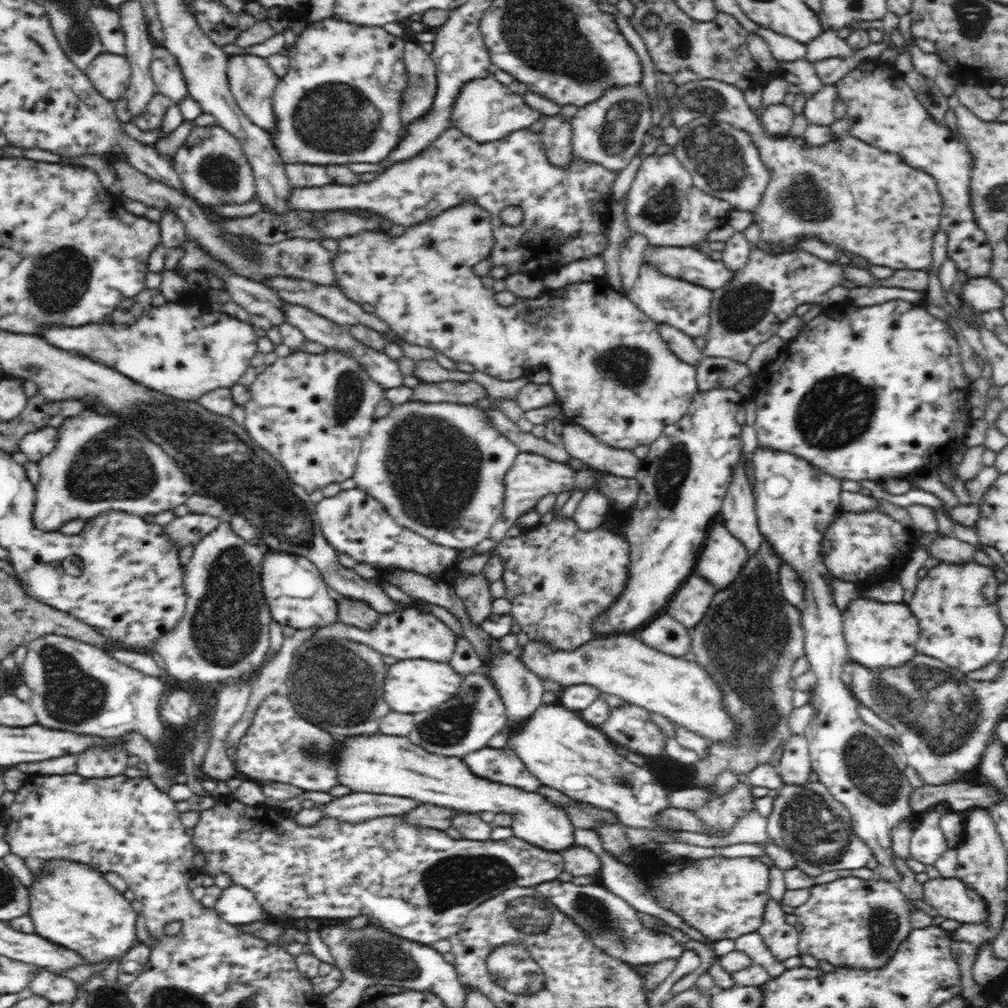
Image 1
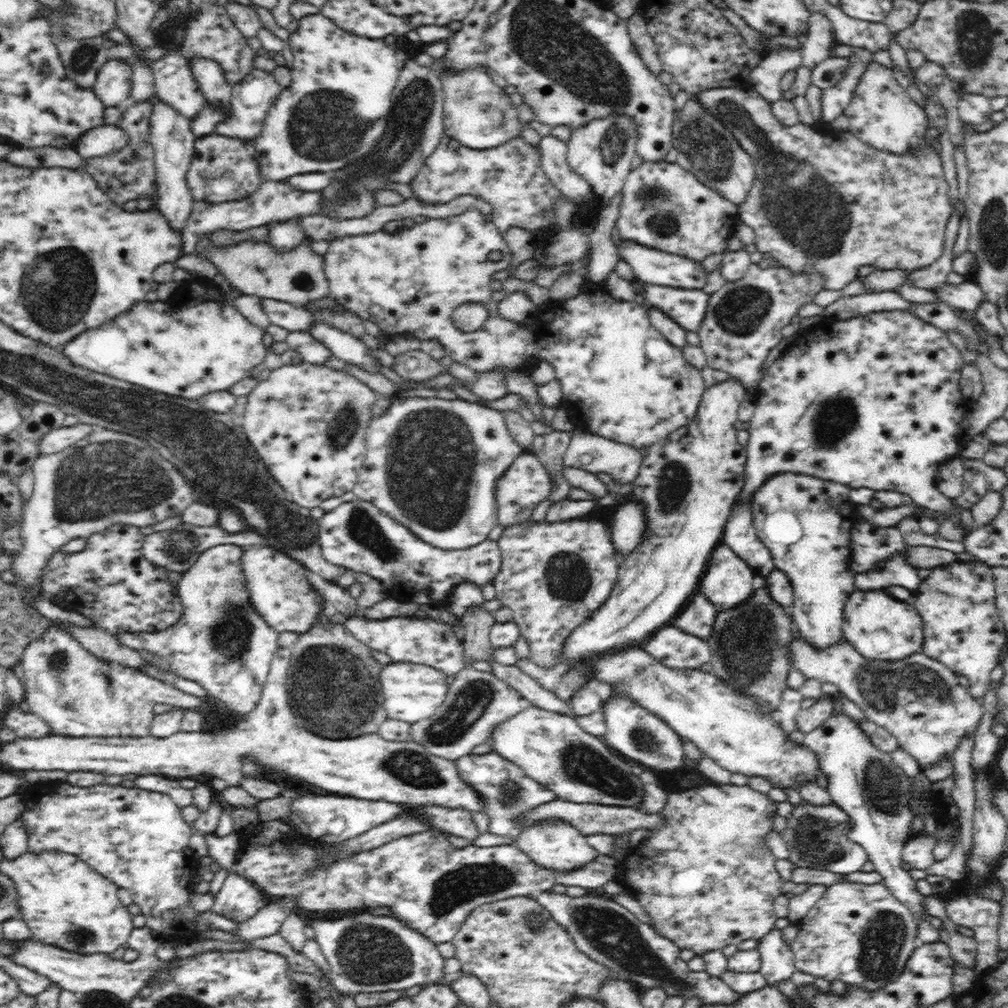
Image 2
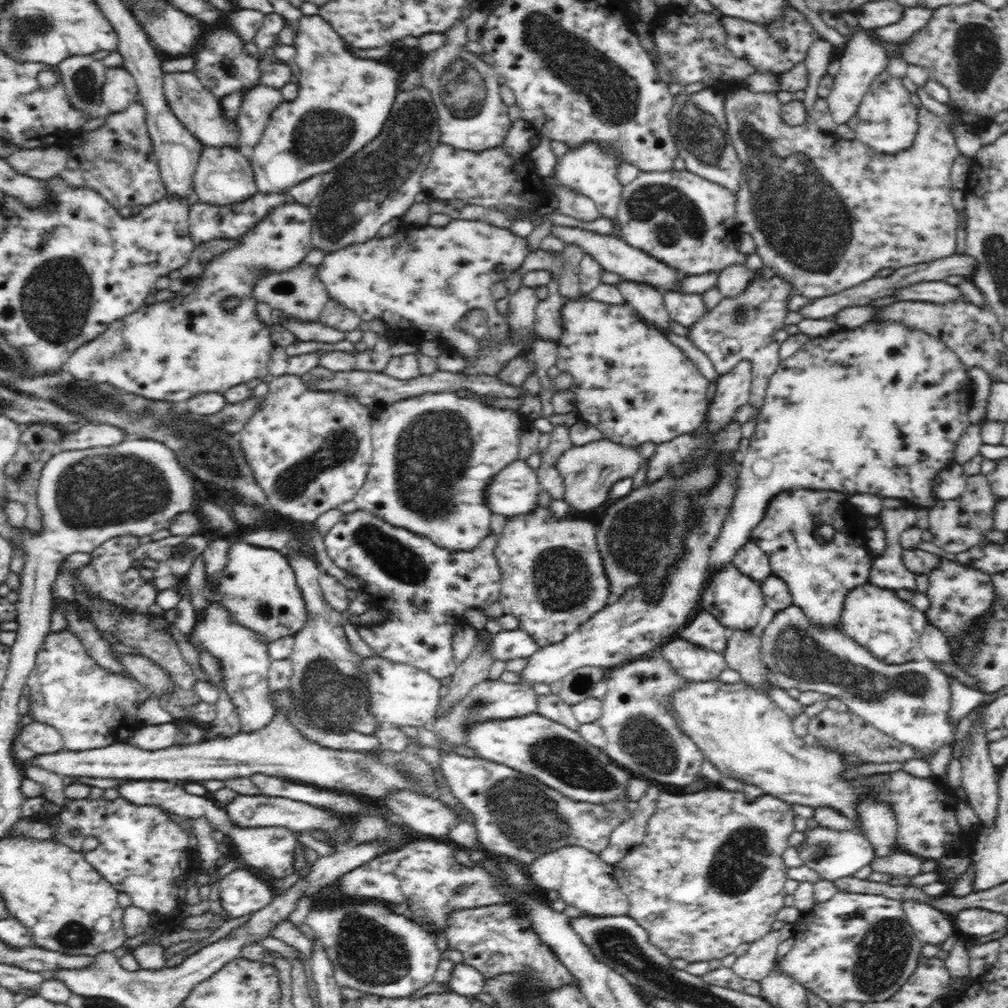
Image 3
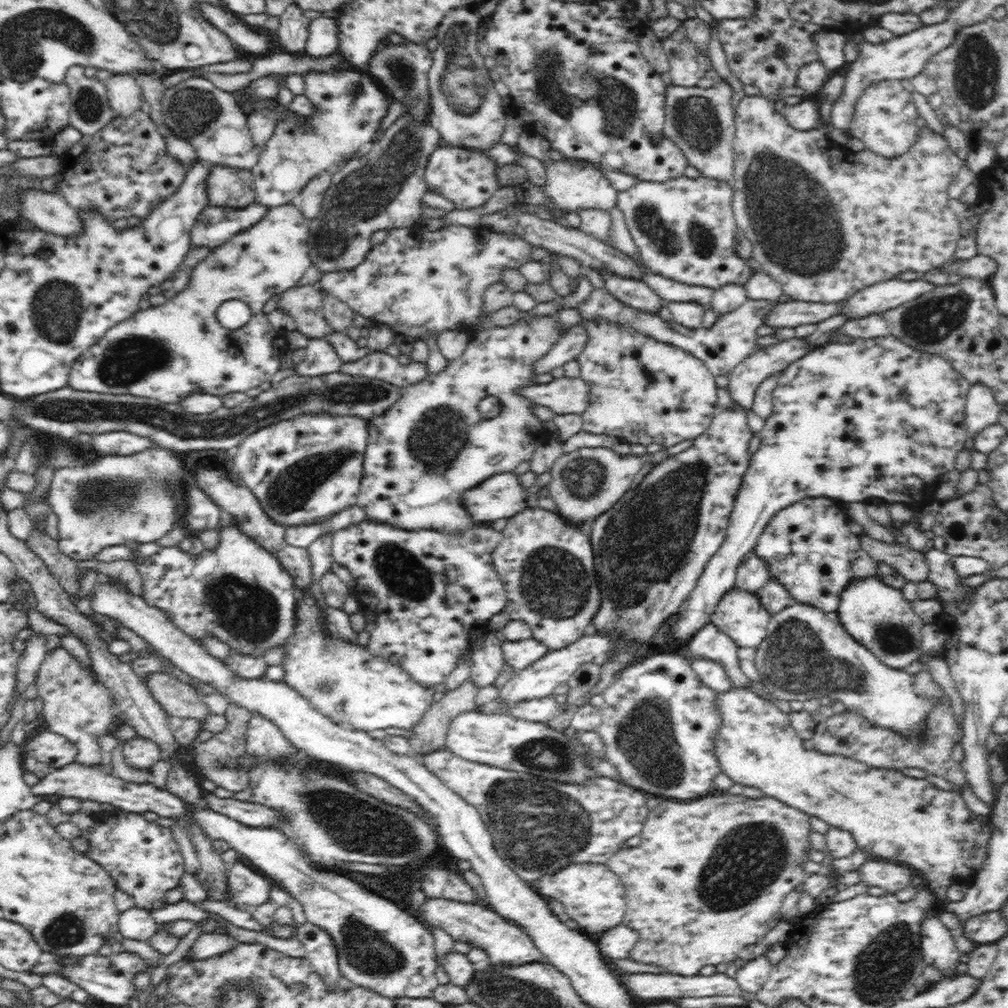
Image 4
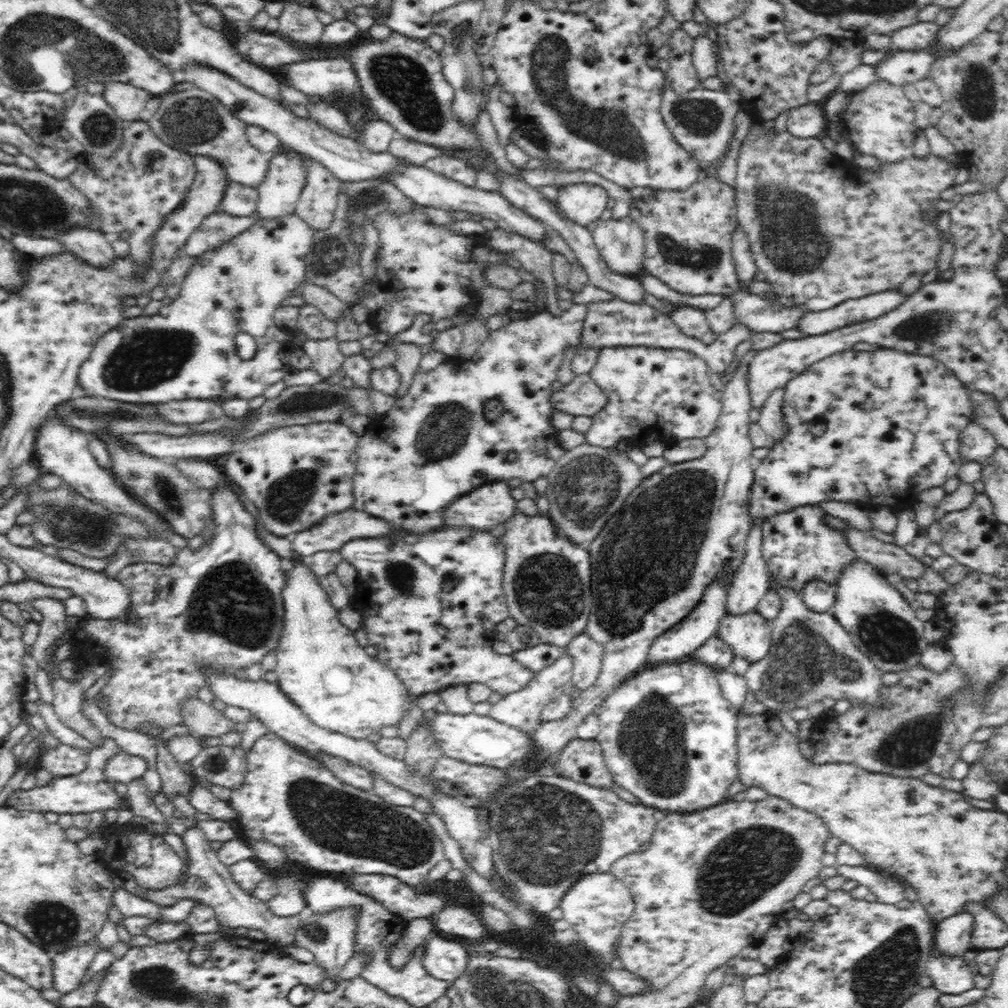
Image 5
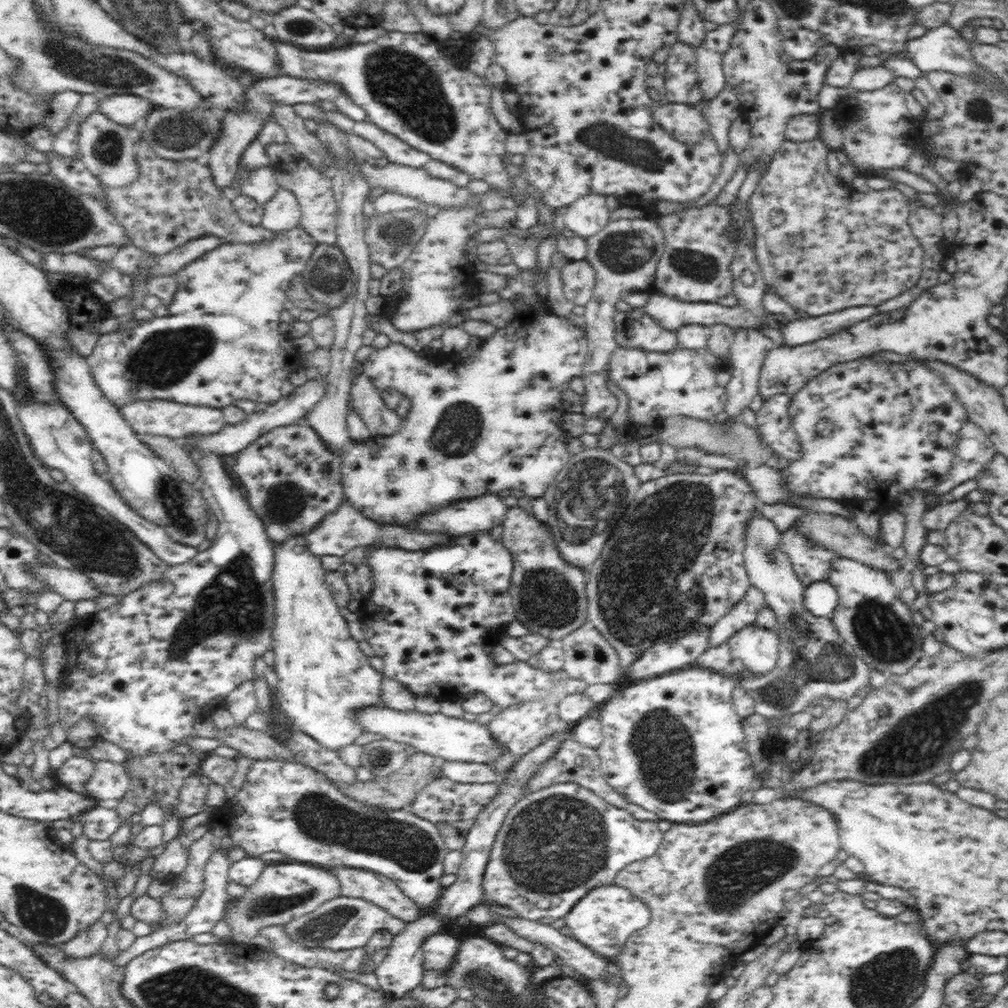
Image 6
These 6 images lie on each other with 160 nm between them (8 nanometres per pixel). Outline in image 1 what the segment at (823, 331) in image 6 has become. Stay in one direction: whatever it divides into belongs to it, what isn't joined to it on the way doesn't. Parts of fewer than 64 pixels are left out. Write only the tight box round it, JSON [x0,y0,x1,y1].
[961,277,1004,311]

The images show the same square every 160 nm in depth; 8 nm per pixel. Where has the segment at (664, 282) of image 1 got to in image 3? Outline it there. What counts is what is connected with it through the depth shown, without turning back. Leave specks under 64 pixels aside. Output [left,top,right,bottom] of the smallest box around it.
[662,290,707,326]

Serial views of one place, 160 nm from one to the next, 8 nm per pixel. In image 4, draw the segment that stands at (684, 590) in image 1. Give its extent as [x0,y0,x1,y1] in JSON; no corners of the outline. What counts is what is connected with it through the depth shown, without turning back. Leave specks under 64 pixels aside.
[683,623,752,688]

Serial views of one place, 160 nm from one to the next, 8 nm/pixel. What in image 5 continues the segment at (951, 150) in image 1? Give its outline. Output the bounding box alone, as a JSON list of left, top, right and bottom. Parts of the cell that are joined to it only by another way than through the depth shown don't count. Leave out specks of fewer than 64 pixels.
[840,78,917,162]

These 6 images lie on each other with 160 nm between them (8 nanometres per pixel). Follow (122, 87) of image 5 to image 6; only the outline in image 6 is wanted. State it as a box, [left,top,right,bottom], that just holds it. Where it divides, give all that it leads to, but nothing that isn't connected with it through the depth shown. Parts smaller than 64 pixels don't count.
[98,94,155,126]

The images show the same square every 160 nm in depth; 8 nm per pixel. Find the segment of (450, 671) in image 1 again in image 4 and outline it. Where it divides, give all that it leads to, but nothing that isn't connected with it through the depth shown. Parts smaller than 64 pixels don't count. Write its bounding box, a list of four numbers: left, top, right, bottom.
[283,590,434,732]

